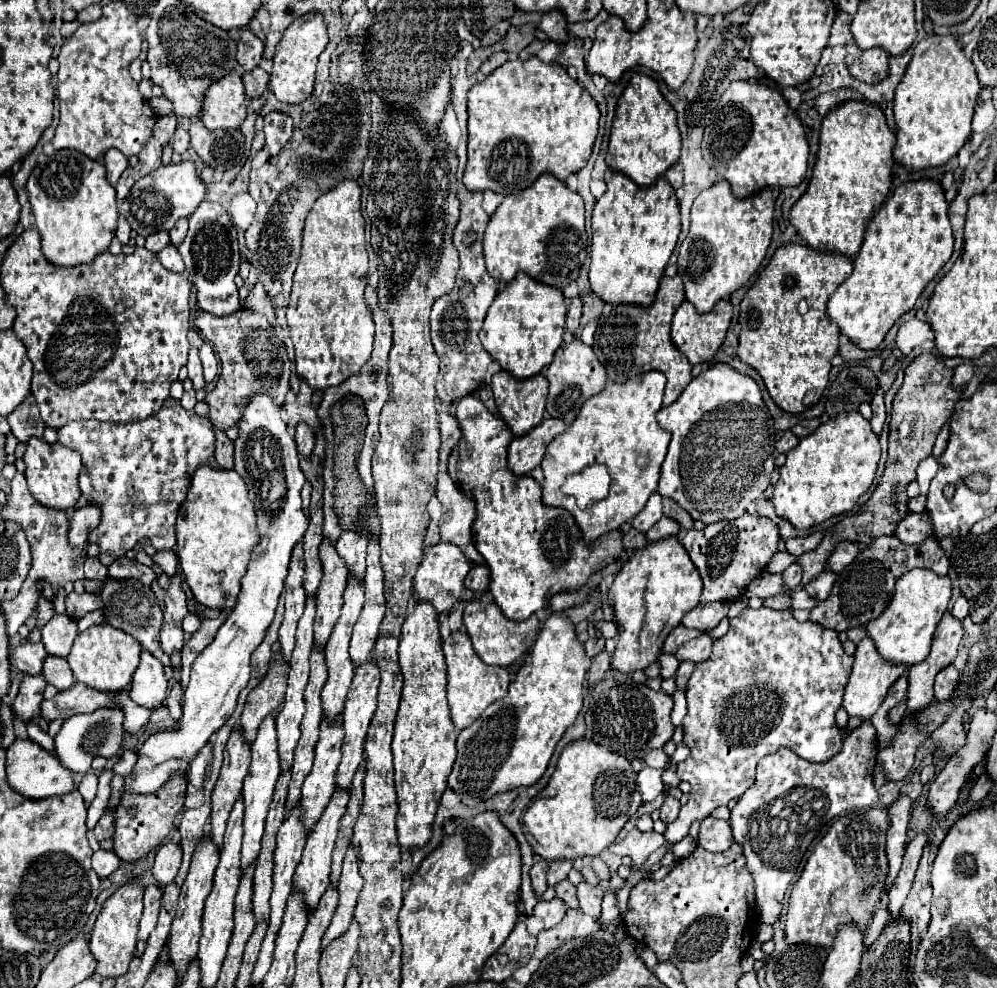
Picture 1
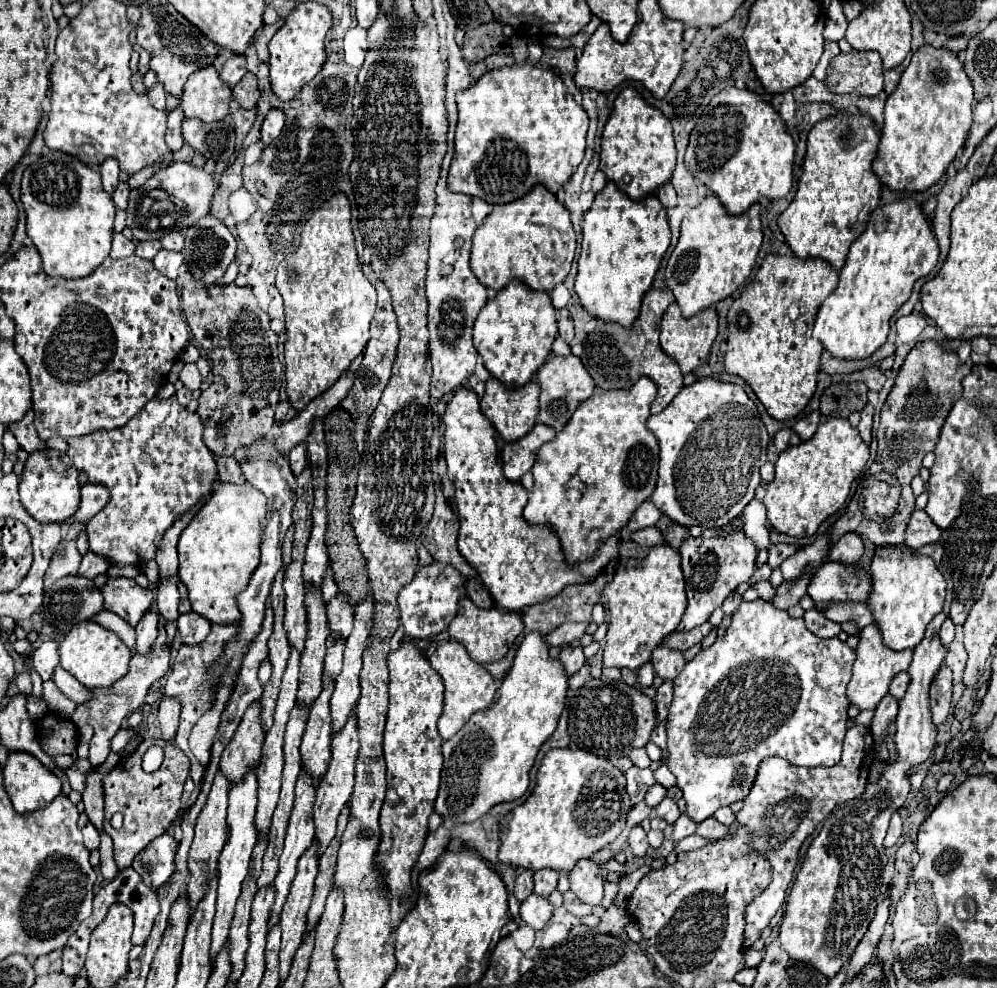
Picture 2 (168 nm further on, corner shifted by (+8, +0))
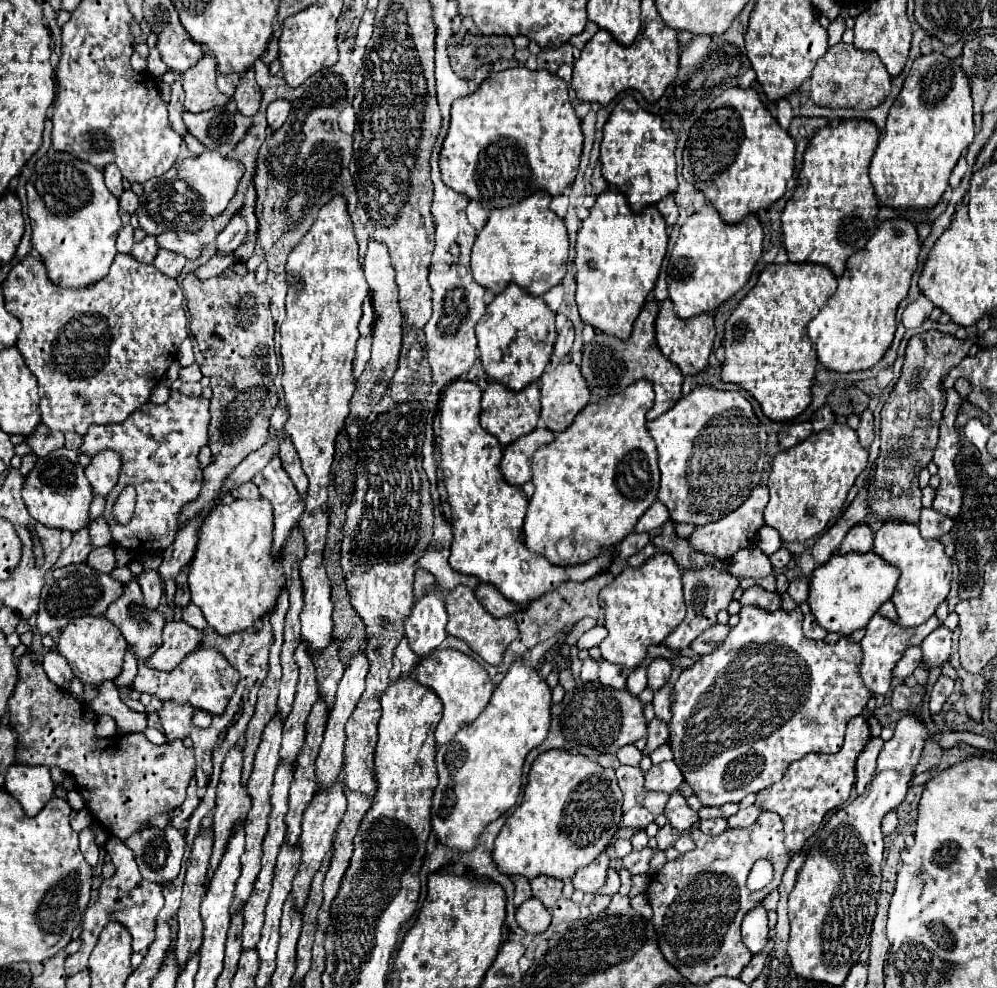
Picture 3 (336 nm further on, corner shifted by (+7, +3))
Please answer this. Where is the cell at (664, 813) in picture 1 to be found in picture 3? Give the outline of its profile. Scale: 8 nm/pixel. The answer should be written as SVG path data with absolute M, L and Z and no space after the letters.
M673 793L669 797L669 803L665 807L665 815L669 819L669 823L677 829L677 831L687 831L691 827L695 827L699 823L699 815L697 811L693 811L685 797L681 793Z

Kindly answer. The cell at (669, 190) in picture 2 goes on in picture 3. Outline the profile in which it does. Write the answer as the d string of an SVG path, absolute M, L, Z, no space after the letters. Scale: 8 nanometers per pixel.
M667 195L665 199L661 199L657 203L657 209L663 215L663 219L667 221L667 225L673 227L677 223L677 207L675 207L675 201L673 201L673 195Z

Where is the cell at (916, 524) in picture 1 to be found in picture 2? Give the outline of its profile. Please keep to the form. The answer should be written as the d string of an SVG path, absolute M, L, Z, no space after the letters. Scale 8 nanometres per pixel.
M914 510L914 514L910 516L910 522L906 526L906 538L904 544L908 548L922 548L924 544L930 542L938 542L940 538L940 530L938 526L928 518L928 514L924 510Z

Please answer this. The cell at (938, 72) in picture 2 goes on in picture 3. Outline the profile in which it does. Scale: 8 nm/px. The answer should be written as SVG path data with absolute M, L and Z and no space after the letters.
M941 53L915 59L901 93L889 109L887 129L869 165L879 205L891 209L931 209L945 189L961 153L973 143L973 101L961 65Z

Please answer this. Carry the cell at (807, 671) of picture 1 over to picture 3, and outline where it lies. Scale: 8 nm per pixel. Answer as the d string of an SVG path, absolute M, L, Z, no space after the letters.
M743 607L741 613L739 613L741 621L737 623L737 627L731 629L729 637L725 639L725 643L721 647L717 647L711 655L705 655L701 661L697 661L691 669L685 669L677 683L675 683L675 703L671 705L671 711L673 711L673 721L671 721L671 749L673 749L673 755L675 755L675 763L677 767L681 769L685 781L691 785L691 789L695 791L695 795L703 801L705 807L721 807L729 801L735 801L739 803L745 795L749 793L757 793L765 787L769 787L771 783L779 781L787 767L805 757L807 753L837 753L843 745L843 737L845 737L845 727L847 727L847 721L853 719L855 715L861 715L867 701L873 697L871 691L867 691L867 687L863 685L861 681L861 675L859 675L859 667L861 667L861 661L863 661L863 653L861 653L861 645L851 641L851 637L841 637L837 643L829 645L825 641L807 641L803 637L803 631L801 631L801 623L803 623L803 613L801 609L793 609L793 611L775 611L775 613L769 613L769 611L763 611L763 609L757 609L757 607Z

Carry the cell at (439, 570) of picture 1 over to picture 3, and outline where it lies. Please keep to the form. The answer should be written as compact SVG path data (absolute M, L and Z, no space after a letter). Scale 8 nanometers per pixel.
M435 585L429 589L411 609L405 621L405 633L411 649L419 657L427 657L447 637L447 611L443 603L443 591Z

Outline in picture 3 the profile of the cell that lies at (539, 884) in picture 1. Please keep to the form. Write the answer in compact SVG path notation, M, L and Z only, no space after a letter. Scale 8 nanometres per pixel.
M513 877L511 881L515 883L515 907L519 907L523 901L531 897L531 887L529 887L529 881L521 877Z

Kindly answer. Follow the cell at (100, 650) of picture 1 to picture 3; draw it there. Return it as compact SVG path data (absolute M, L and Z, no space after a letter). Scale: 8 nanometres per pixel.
M93 615L77 617L63 629L57 641L57 651L67 659L75 677L81 683L93 683L93 685L103 683L103 681L113 681L121 673L127 647L129 645L123 639L121 631L103 615L101 617L93 617Z

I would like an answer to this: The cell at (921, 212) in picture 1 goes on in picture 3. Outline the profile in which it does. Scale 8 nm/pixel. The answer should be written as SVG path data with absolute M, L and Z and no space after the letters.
M889 219L881 223L865 249L851 255L845 273L837 279L837 291L807 327L823 369L839 373L871 369L885 355L895 335L895 311L907 297L919 251L915 225L907 219Z

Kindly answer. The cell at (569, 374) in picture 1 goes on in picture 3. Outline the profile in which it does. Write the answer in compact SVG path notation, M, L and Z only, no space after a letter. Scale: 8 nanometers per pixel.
M575 363L557 365L541 375L541 419L549 431L565 431L589 403L589 387Z

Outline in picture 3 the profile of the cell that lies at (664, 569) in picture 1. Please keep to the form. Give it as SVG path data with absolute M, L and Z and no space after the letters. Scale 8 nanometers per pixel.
M655 553L641 567L625 567L611 585L599 593L605 613L607 637L599 649L605 661L635 669L647 655L649 645L659 645L683 621L686 603L681 591L681 569L669 553Z

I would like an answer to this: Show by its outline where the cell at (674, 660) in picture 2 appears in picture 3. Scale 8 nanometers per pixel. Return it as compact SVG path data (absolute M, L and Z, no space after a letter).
M655 659L647 667L647 685L651 691L659 691L671 677L671 663L667 659Z

